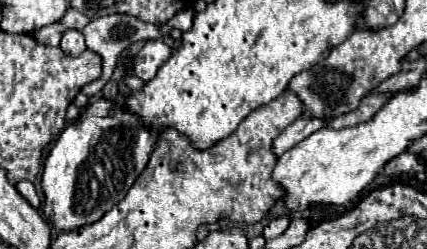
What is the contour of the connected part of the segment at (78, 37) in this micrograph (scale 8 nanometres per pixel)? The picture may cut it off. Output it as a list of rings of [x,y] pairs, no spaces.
[[[69,29],[69,31],[63,33],[59,47],[61,47],[67,55],[71,55],[71,57],[77,57],[77,55],[81,55],[81,53],[87,49],[83,35],[81,35],[79,31],[75,31],[75,29]]]

